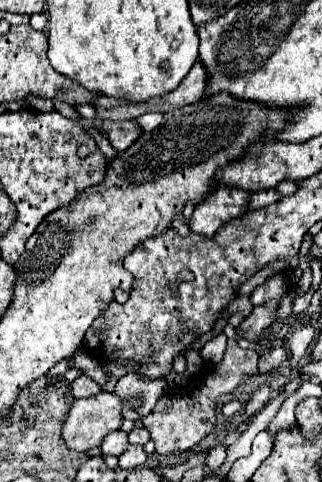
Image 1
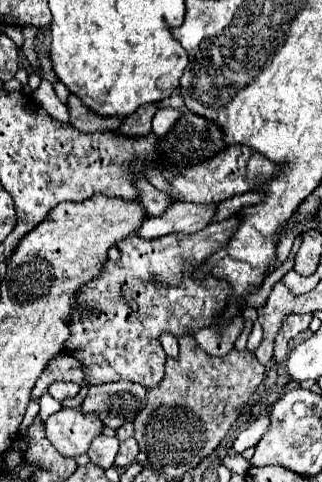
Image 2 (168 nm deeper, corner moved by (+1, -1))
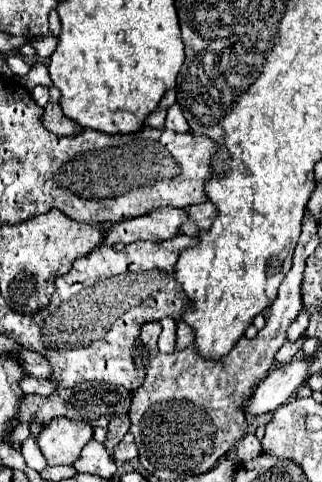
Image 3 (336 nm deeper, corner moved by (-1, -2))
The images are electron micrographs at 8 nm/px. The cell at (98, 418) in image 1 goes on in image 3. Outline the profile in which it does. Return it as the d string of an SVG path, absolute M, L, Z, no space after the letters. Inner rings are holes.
M53 418L39 432L39 448L49 466L73 464L79 458L81 448L93 438L93 426L83 420Z

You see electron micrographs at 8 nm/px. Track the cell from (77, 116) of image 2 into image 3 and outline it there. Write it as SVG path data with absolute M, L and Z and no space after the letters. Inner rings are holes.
M55 86L49 88L49 96L51 96L51 102L49 102L49 106L45 108L45 116L43 116L45 126L49 126L49 130L51 130L53 134L59 134L59 136L79 134L83 128L81 128L75 120L67 118L67 116L63 114L63 110L61 110L61 94L59 94L59 90L57 90Z

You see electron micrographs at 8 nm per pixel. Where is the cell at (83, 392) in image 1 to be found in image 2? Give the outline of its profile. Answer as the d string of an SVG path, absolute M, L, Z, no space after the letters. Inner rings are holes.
M53 383L49 385L47 393L57 399L57 401L63 401L63 399L69 399L69 397L75 397L79 393L79 385L77 383Z

